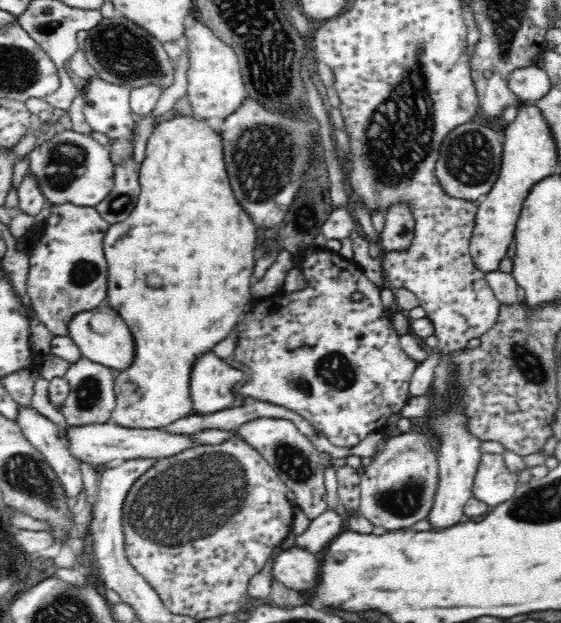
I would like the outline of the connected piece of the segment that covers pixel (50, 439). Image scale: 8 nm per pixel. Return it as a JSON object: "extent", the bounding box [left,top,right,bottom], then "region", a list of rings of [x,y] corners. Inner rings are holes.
{"extent":[16,405,83,505],"region":[[[31,405],[29,407],[19,406],[16,423],[27,440],[43,454],[51,465],[59,483],[63,485],[65,495],[69,497],[70,504],[74,505],[83,491],[81,469],[77,459],[65,449],[59,437],[57,425],[41,415]]]}

